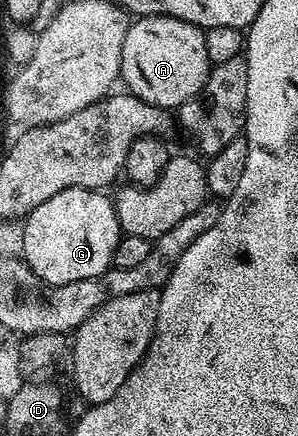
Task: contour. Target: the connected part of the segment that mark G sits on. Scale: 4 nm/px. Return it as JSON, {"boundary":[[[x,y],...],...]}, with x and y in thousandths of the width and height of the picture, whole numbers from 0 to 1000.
{"boundary":[[[221,431],[205,436],[205,445],[178,445],[164,463],[138,463],[124,482],[87,495],[70,587],[124,628],[124,638],[154,651],[272,647],[285,638],[326,638],[372,612],[379,573],[393,573],[406,525],[376,452],[346,447],[359,445],[315,431]]]}

